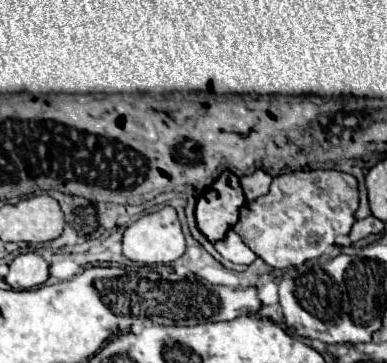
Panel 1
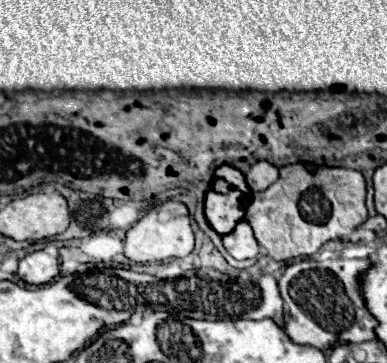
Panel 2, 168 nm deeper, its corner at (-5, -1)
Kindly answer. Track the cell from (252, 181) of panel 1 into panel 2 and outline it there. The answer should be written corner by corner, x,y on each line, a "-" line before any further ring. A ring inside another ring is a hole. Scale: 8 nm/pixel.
256,162
250,172
246,174
246,182
252,192
262,192
268,186
272,186
278,180
278,168
272,166
270,162

